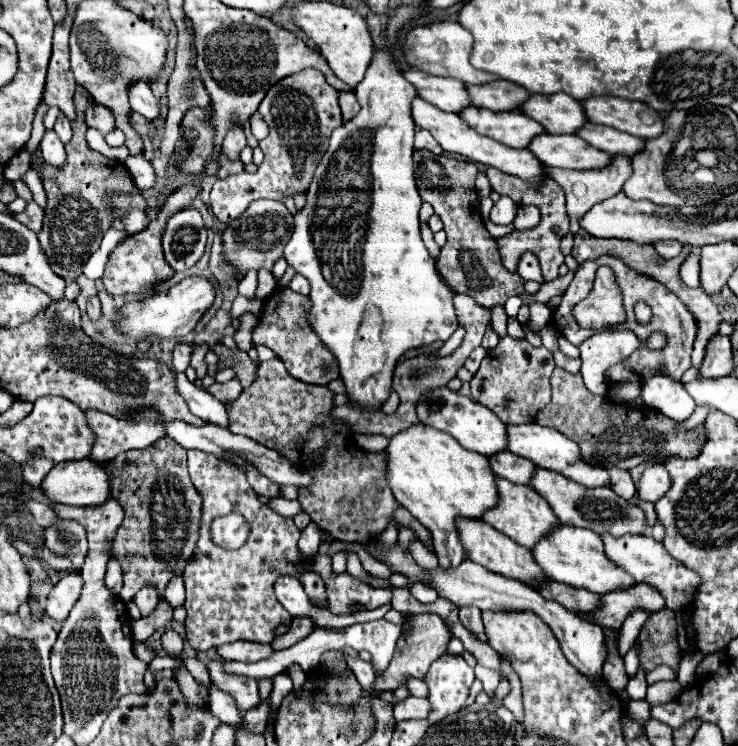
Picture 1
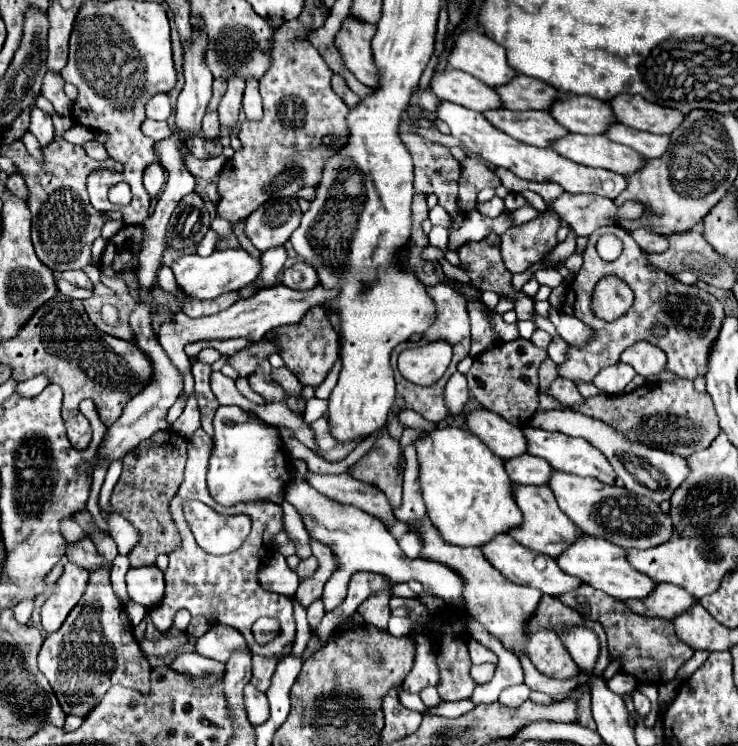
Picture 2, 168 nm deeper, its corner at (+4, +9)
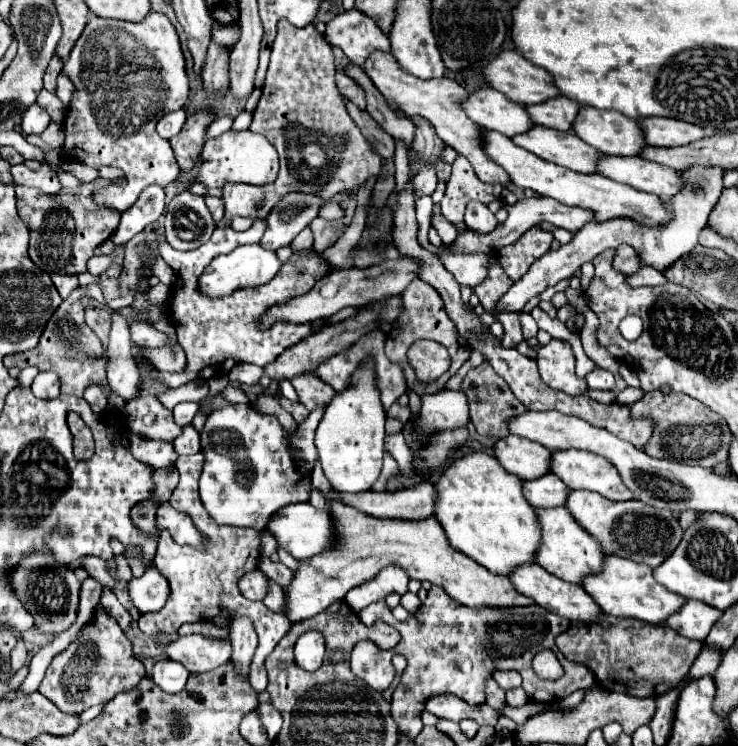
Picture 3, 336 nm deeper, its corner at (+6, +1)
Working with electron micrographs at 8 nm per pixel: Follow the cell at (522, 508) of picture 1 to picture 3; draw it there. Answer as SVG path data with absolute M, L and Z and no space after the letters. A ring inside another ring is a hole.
M534 507L534 511L538 515L542 529L542 541L534 555L534 561L538 565L542 565L552 575L570 583L580 583L586 575L602 569L602 559L604 559L602 547L574 521L574 517L570 515L570 511L566 511L566 507L554 507L554 509Z

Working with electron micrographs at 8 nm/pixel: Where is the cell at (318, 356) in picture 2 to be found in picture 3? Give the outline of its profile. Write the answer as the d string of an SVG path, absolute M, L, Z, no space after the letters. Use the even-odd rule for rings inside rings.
M300 373L300 375L292 377L290 383L294 385L294 389L298 393L298 399L310 411L316 405L328 405L330 399L336 395L336 391L328 383L322 383L322 379L318 379L314 373Z

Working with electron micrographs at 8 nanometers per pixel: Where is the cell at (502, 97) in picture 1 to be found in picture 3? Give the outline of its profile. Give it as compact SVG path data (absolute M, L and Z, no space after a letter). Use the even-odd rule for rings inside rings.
M558 95L554 99L548 99L546 103L536 103L534 107L526 107L532 123L550 127L550 129L558 129L558 131L570 131L574 117L580 109L580 103Z

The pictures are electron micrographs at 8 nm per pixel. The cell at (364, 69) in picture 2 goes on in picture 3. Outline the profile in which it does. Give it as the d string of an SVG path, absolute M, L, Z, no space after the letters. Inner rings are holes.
M372 51L368 55L368 59L364 61L362 69L366 71L366 75L372 79L372 83L378 87L378 91L384 95L384 99L388 103L396 103L408 117L414 117L414 115L426 117L436 127L436 135L448 147L452 147L460 155L468 157L468 161L472 163L474 171L478 173L478 177L482 181L486 181L486 183L506 183L508 181L506 171L502 167L498 167L496 163L492 163L490 159L486 159L482 145L480 145L480 127L476 123L472 123L472 119L458 105L458 99L462 99L466 95L466 89L460 87L454 79L440 77L440 79L424 81L414 75L408 75L398 67L396 59L386 51Z

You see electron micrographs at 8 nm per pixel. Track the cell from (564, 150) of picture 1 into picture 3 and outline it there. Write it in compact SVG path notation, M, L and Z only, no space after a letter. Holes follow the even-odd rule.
M600 155L598 173L602 177L626 183L638 191L654 193L662 199L676 195L682 187L678 171L646 161L642 157L620 157L620 155Z

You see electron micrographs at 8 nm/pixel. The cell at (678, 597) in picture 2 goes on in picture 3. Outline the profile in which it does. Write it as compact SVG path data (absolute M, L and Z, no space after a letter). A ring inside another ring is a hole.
M688 599L684 603L682 611L674 611L674 615L670 615L670 619L666 619L664 625L672 627L674 631L678 631L680 635L684 635L688 639L704 641L720 615L722 615L722 611L708 607L702 601Z

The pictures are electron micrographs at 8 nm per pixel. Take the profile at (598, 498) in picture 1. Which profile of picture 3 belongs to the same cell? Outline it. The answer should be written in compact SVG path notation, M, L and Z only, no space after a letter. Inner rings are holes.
M570 491L564 507L572 513L574 521L588 531L604 549L604 553L616 553L620 557L632 559L636 563L646 563L648 567L658 567L682 539L682 527L676 515L664 509L654 509L640 501L610 501L592 491Z

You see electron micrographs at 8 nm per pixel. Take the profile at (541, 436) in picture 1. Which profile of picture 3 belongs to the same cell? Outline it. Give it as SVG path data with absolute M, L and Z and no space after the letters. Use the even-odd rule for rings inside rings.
M568 449L552 453L550 471L570 489L588 489L612 501L628 501L632 493L622 483L618 471L604 457L590 451Z

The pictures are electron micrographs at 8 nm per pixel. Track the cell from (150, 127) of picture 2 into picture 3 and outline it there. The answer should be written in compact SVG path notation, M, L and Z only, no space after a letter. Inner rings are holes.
M202 109L194 115L188 115L182 131L174 139L170 139L170 145L174 149L180 169L184 169L184 171L190 169L196 163L196 159L200 157L202 137L204 137L204 131L210 125L210 121L212 121L210 109Z

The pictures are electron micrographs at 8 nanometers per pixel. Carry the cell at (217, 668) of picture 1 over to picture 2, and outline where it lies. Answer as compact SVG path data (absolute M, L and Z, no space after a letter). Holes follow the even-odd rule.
M252 683L246 685L244 689L244 709L248 715L248 721L256 727L262 725L268 715L270 715L270 707L268 707L268 699L264 693L260 693Z

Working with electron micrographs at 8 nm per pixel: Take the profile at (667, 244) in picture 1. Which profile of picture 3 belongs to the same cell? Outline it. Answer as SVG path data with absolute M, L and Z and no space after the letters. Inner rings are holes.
M618 247L616 249L616 257L614 257L614 269L632 275L642 267L642 263L638 263L638 253L634 251L634 247Z

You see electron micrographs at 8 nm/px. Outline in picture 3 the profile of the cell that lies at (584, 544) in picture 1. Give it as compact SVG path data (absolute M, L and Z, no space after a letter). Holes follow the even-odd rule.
M606 555L602 561L602 571L586 575L582 587L588 595L592 595L592 599L602 607L604 613L616 617L634 617L646 623L662 623L670 613L678 611L684 603L684 597L668 591L666 587L654 581L652 569L648 565L634 563L618 555Z

